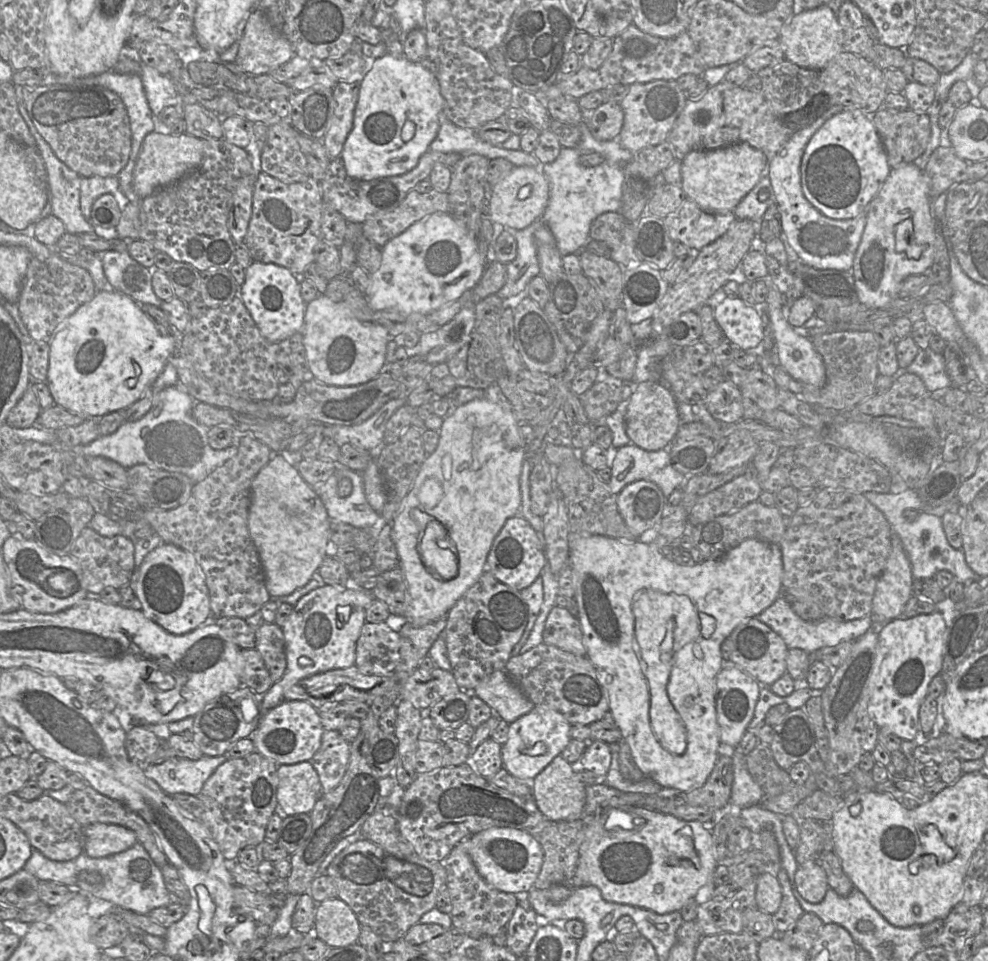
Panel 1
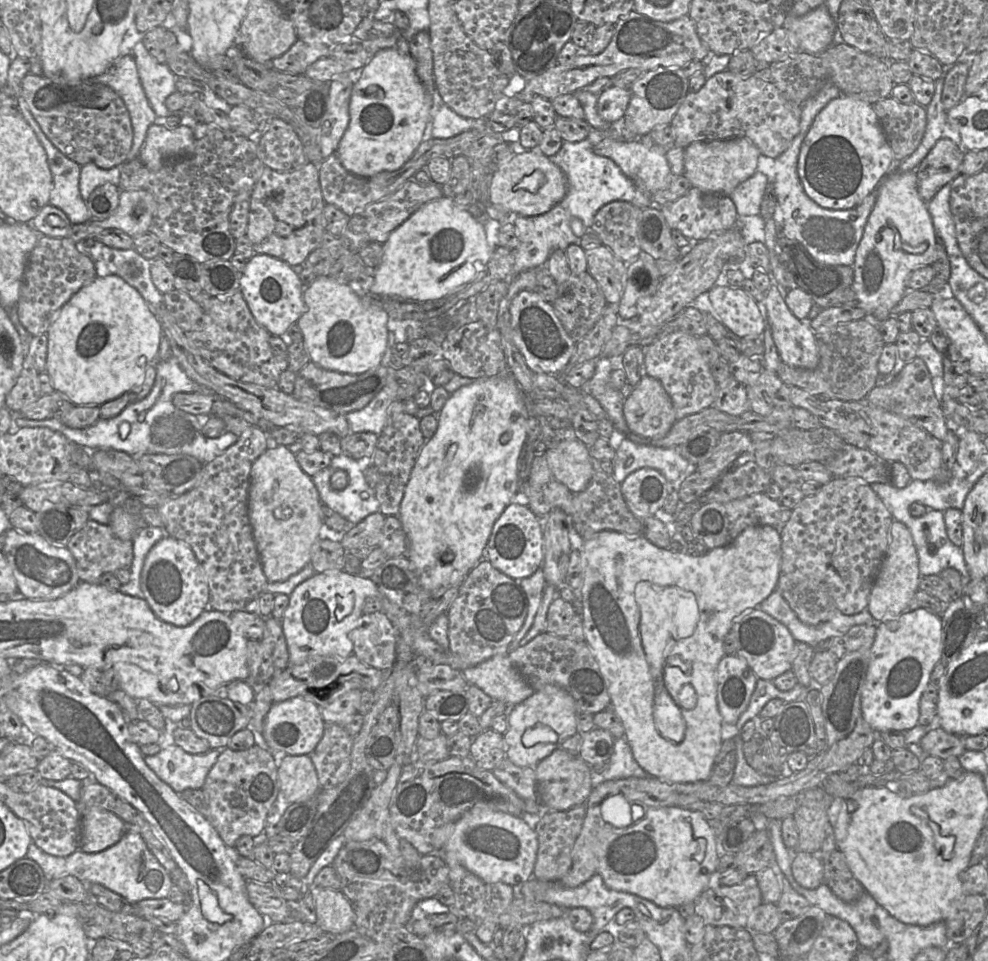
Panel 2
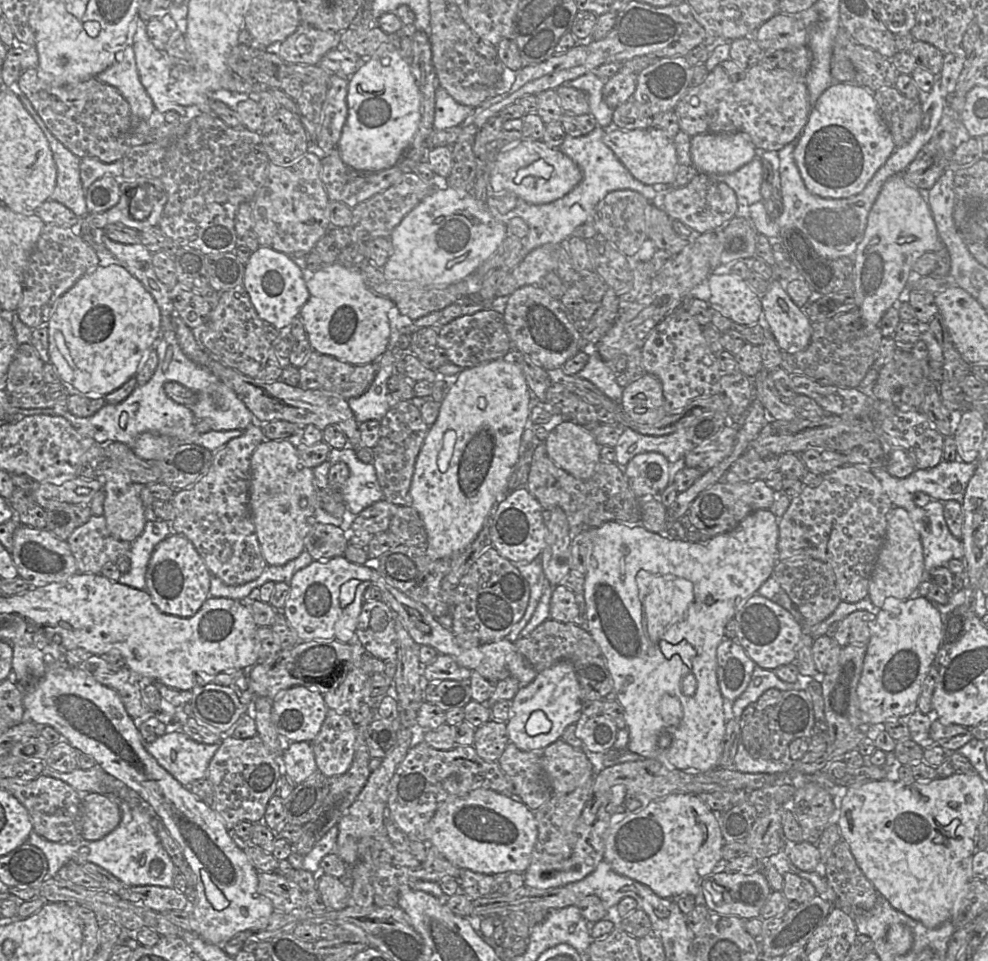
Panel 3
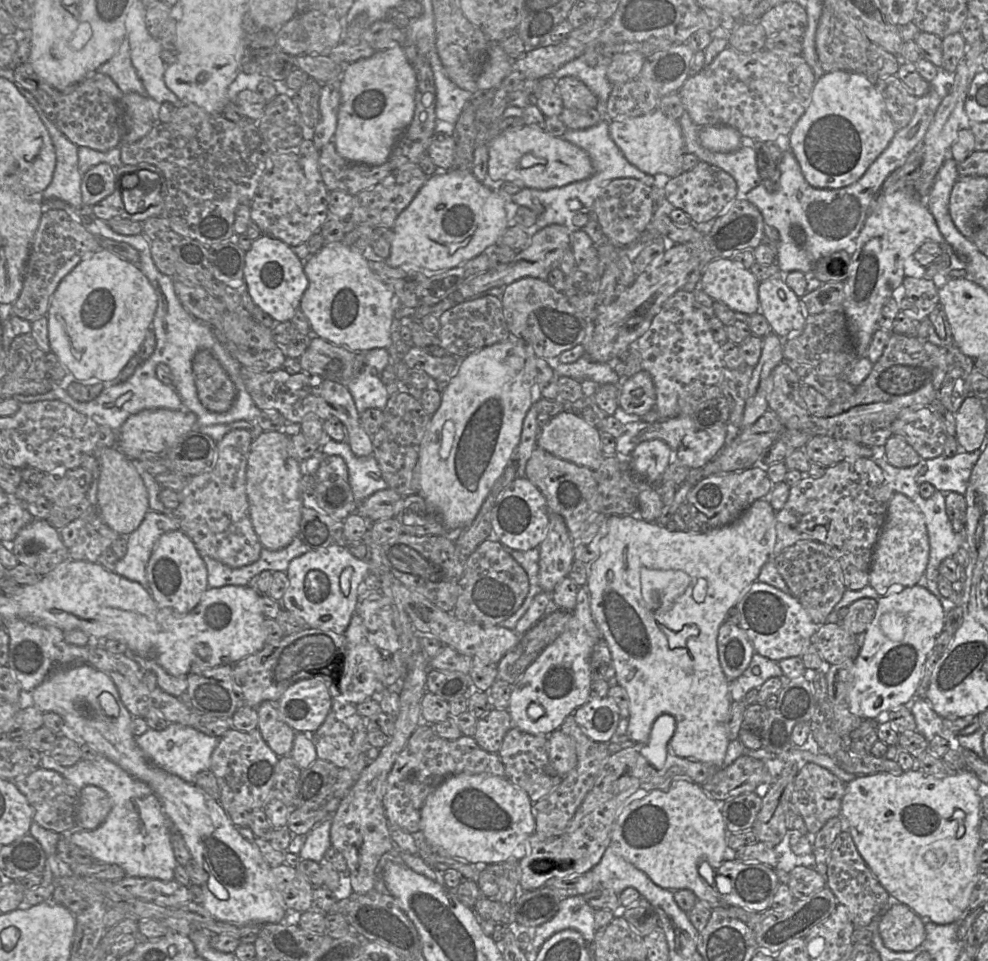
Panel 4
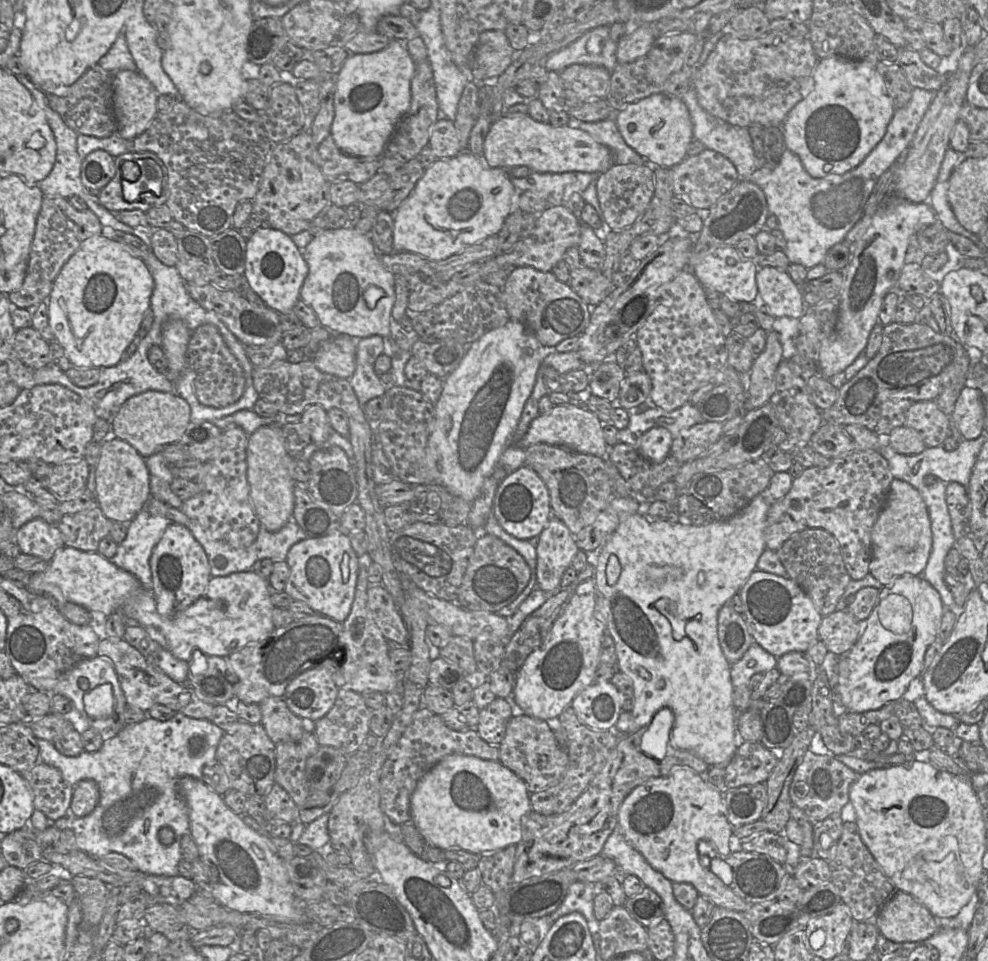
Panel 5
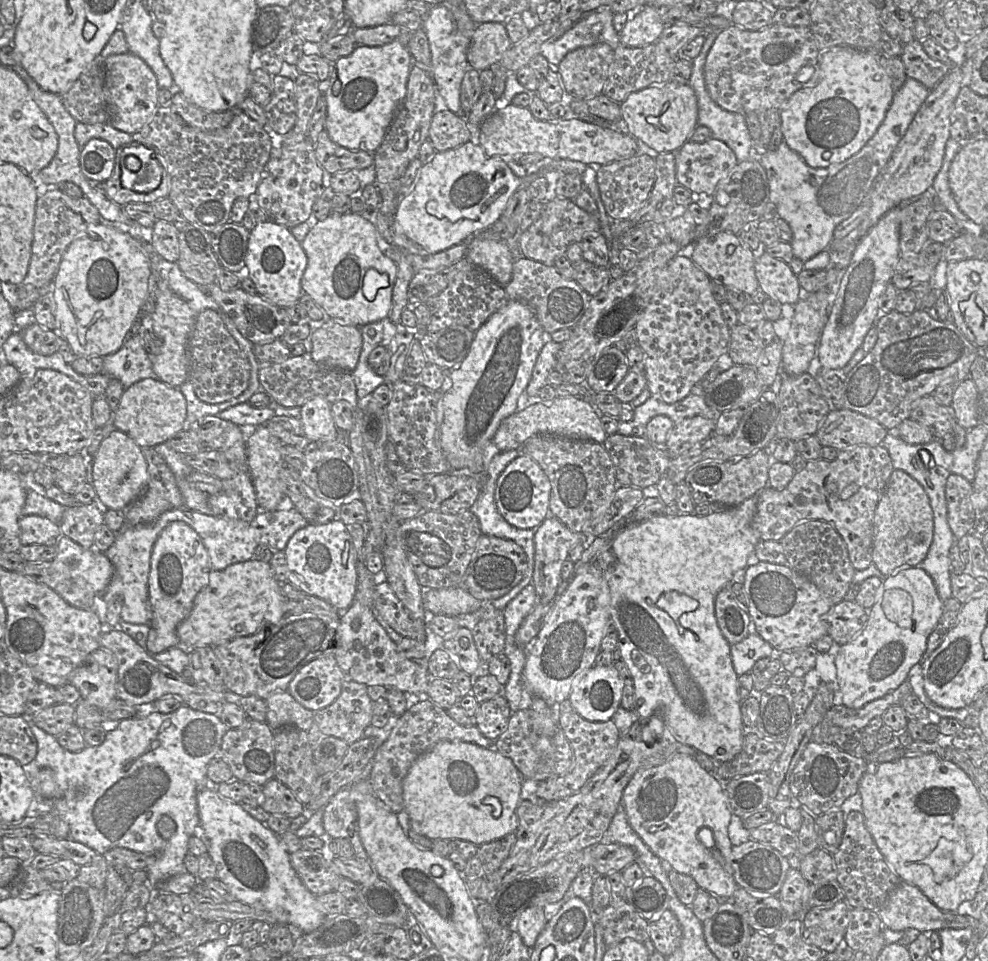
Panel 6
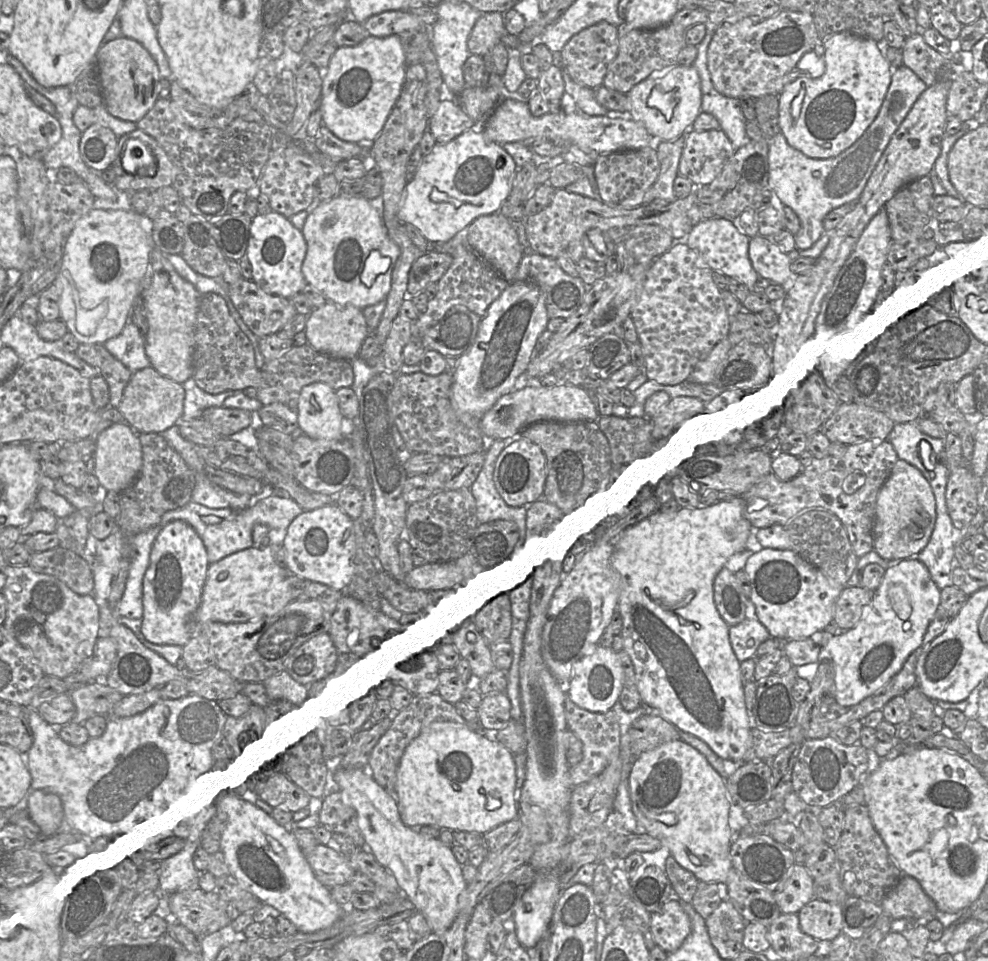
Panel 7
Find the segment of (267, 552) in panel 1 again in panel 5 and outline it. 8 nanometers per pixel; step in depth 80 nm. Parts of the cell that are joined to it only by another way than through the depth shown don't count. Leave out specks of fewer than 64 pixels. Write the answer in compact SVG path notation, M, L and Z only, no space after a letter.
M262 426L248 436L247 480L250 499L260 525L271 532L280 530L291 518L294 518L294 486L296 482L290 475L290 458L279 427Z

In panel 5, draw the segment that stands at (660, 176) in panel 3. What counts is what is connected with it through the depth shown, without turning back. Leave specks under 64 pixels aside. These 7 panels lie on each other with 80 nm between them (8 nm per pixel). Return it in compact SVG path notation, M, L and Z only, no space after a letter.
M664 93L653 94L624 107L613 117L624 142L653 167L673 168L687 157L693 123L685 103Z

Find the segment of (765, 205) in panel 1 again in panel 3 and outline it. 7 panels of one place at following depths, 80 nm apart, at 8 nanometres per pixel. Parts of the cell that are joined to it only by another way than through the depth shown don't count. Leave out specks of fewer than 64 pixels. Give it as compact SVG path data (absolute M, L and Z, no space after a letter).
M758 156L733 173L714 177L734 190L740 206L750 206L762 200L763 169Z

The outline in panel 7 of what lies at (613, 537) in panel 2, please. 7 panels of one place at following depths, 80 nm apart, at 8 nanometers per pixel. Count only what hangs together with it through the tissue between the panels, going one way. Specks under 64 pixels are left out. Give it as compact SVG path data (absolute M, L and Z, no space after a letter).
M732 497L706 508L679 508L673 514L662 514L656 511L640 522L626 528L616 538L611 554L611 564L620 577L620 593L617 609L622 618L623 650L629 655L635 670L636 683L642 705L657 711L656 715L674 725L678 730L689 733L704 743L721 759L733 762L745 761L749 755L752 738L751 714L746 708L744 685L741 679L740 662L738 661L729 638L729 626L719 614L714 601L714 580L718 572L736 553L746 549L749 536L754 528L744 517L744 500Z

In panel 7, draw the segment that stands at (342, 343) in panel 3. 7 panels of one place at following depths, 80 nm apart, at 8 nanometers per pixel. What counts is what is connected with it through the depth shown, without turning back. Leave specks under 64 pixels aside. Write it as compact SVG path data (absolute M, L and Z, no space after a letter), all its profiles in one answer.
M338 195L321 202L308 213L301 232L307 247L301 268L303 277L306 283L317 289L327 301L338 306L350 304L363 310L386 299L391 289L399 247L388 236L379 212L369 200L351 195Z

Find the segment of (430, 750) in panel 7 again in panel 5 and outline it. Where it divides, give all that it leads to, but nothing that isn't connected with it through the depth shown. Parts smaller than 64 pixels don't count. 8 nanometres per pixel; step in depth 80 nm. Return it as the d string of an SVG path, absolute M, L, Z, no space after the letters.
M452 754L443 758L429 772L427 772L419 781L415 791L411 796L410 814L411 823L415 826L419 834L428 843L429 846L439 848L441 850L462 849L479 856L490 852L498 851L510 845L516 845L522 838L521 820L532 810L530 802L530 794L525 782L519 778L514 772L505 767L500 761L483 760L474 756Z

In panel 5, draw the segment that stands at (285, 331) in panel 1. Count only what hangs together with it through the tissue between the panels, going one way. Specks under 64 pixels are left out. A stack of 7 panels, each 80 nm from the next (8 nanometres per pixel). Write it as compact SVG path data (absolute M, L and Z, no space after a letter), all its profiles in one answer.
M262 227L253 232L246 246L244 275L265 305L278 314L293 311L307 274L308 266L289 235L270 227Z

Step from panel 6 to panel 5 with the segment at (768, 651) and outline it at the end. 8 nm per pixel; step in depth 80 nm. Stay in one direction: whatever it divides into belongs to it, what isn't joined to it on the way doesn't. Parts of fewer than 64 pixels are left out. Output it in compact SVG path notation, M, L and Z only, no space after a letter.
M754 642L743 657L731 666L731 680L734 688L748 685L755 673L766 673L777 668L778 658Z

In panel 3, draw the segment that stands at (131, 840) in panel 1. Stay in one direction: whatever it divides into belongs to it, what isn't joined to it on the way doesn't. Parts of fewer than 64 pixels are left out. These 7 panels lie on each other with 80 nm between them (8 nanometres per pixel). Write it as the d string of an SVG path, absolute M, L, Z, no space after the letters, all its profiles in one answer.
M89 793L83 797L80 837L101 840L114 831L121 821L119 802L114 796Z

